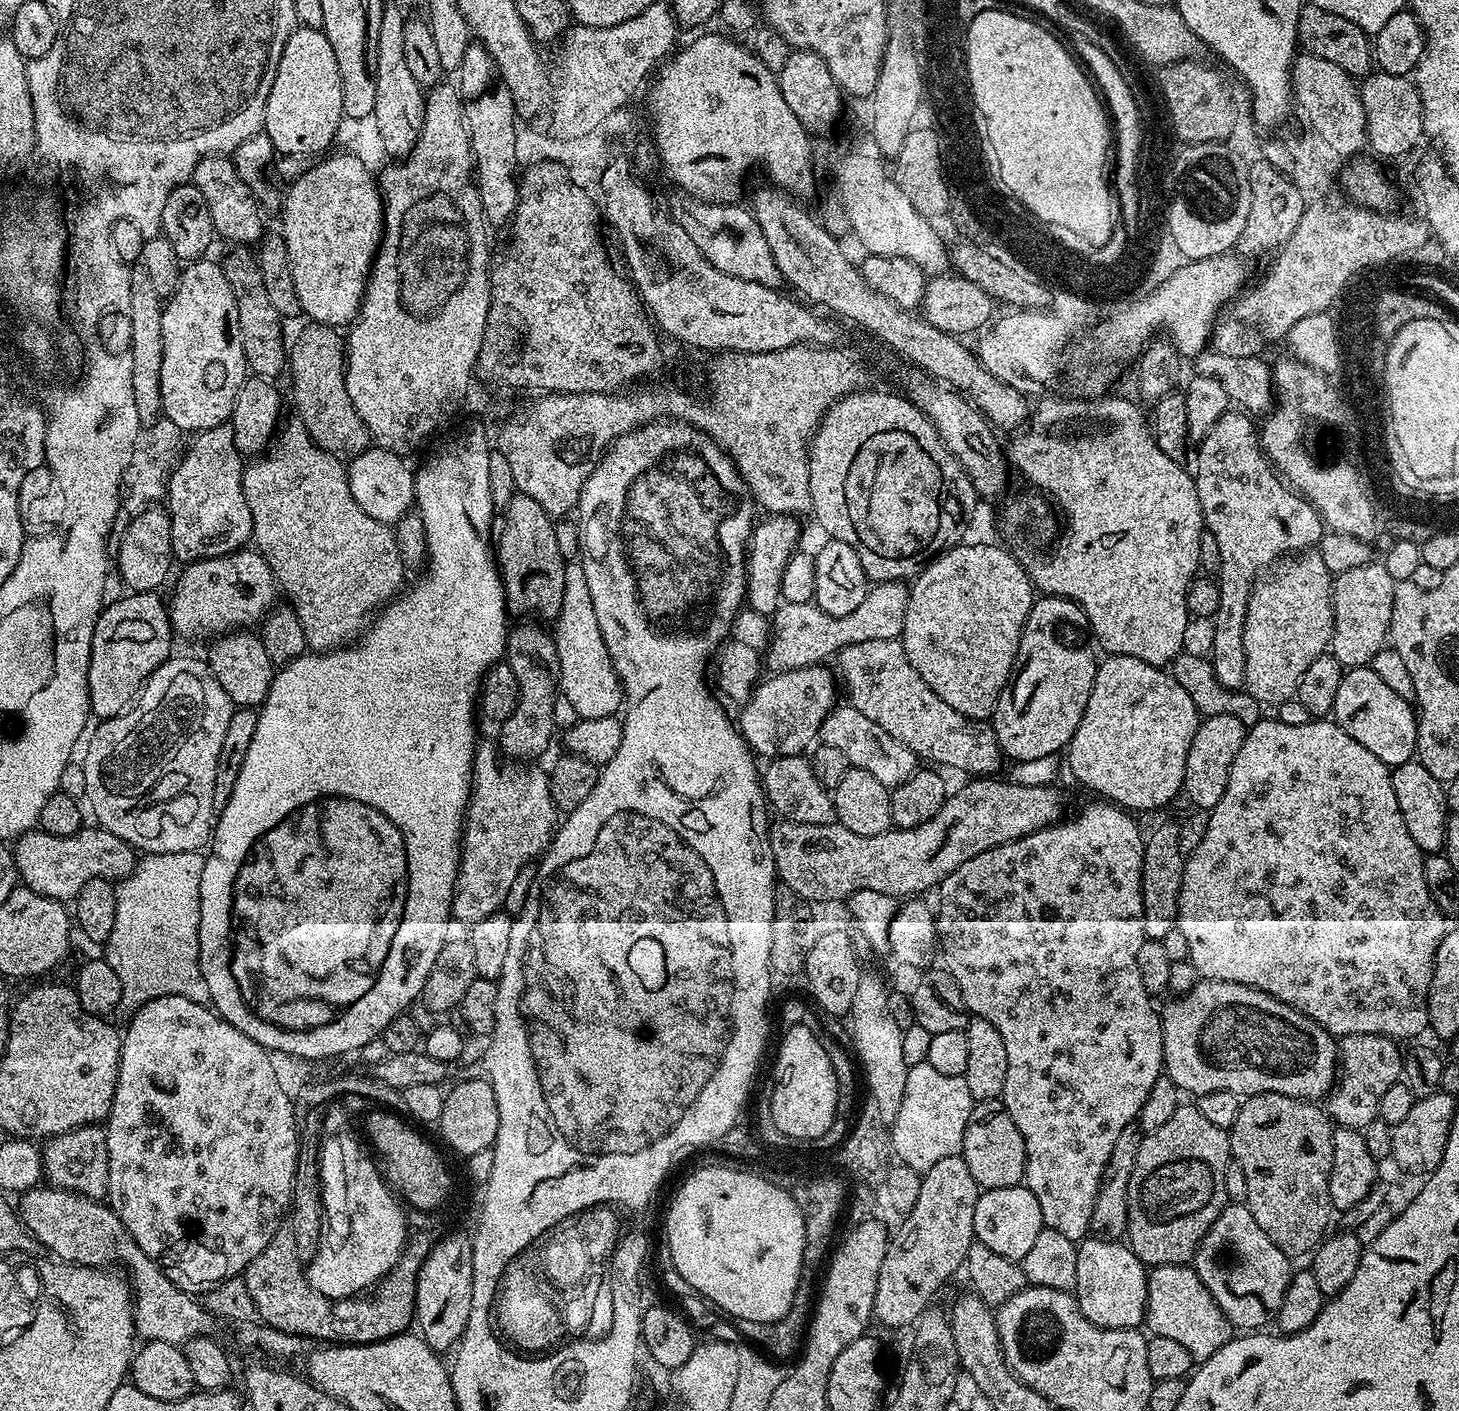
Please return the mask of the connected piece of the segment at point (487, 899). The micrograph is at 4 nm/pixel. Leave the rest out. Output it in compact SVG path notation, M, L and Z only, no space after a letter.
M481 743L472 758L472 792L468 795L468 806L464 809L464 826L460 842L460 865L452 895L451 915L470 926L482 922L490 914L501 911L506 894L514 884L514 878L523 868L529 867L537 858L543 857L552 843L558 827L558 809L550 794L549 773L536 766L525 766L520 762L509 762L502 758L497 745Z

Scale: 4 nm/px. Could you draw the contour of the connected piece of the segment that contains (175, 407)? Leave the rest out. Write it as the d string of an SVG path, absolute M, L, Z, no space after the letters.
M201 258L189 263L179 273L177 286L172 295L167 297L161 310L161 413L164 418L174 422L184 434L205 432L219 424L229 423L232 419L234 398L246 379L234 290L230 290L230 282L226 282L223 267L217 261L215 264L208 259Z

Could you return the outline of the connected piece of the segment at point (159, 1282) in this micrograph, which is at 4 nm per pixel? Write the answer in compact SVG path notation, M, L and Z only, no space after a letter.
M37 1186L24 1192L19 1200L18 1215L24 1227L45 1253L53 1252L48 1254L57 1261L87 1268L119 1266L123 1269L134 1297L132 1313L136 1319L136 1335L141 1341L182 1346L195 1336L216 1338L221 1335L222 1326L217 1318L204 1309L193 1293L184 1292L166 1278L163 1270L140 1249L138 1242L130 1238L118 1214L114 1214L103 1199L92 1200L65 1188Z

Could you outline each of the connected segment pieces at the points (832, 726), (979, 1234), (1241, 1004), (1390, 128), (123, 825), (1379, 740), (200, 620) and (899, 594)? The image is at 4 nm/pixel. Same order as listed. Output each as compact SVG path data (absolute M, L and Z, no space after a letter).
M848 702L832 709L832 713L822 722L818 740L820 744L846 754L851 767L866 770L866 774L874 774L874 778L878 778L878 782L882 782L882 786L890 790L906 782L918 770L918 758L910 749L902 746L898 738L886 734L886 730L882 730L878 722L870 722L870 718L862 714L862 710L852 707Z
M1023 1183L1005 1188L985 1188L978 1198L978 1206L974 1206L976 1240L990 1246L994 1254L1002 1254L1002 1258L1023 1261L1043 1228L1042 1206L1038 1206L1038 1198L1034 1198L1034 1194L1030 1194Z
M1200 978L1189 992L1177 995L1173 1004L1162 1008L1164 1026L1163 1071L1181 1093L1193 1092L1196 1098L1207 1092L1226 1090L1247 1098L1263 1092L1286 1094L1290 1098L1320 1102L1338 1080L1338 1040L1318 1022L1286 1006L1270 994L1234 982Z
M1376 70L1363 77L1359 85L1362 106L1366 110L1366 130L1368 131L1369 149L1373 148L1380 156L1404 156L1424 136L1424 111L1422 110L1422 98L1418 94L1415 83L1407 76L1395 76Z
M178 656L154 670L131 707L109 720L99 721L97 728L91 729L88 753L82 757L86 774L84 796L96 815L95 823L144 854L200 852L214 831L214 774L234 705L203 659Z
M1372 667L1349 668L1345 671L1342 682L1338 686L1338 698L1334 698L1332 711L1334 723L1354 742L1362 742L1374 758L1384 764L1395 766L1405 764L1416 756L1416 722L1417 713L1407 700L1398 698L1394 690L1382 683L1382 678L1374 674Z
M241 550L229 556L193 560L183 565L184 573L176 584L176 593L167 601L173 633L180 636L223 634L245 626L256 626L273 607L278 585L272 567L259 551Z
M881 580L873 583L862 604L844 617L831 616L815 602L781 603L770 617L767 667L769 664L773 673L782 672L786 668L805 668L811 664L831 661L836 653L858 642L900 640L904 634L909 591L909 585L902 580Z

